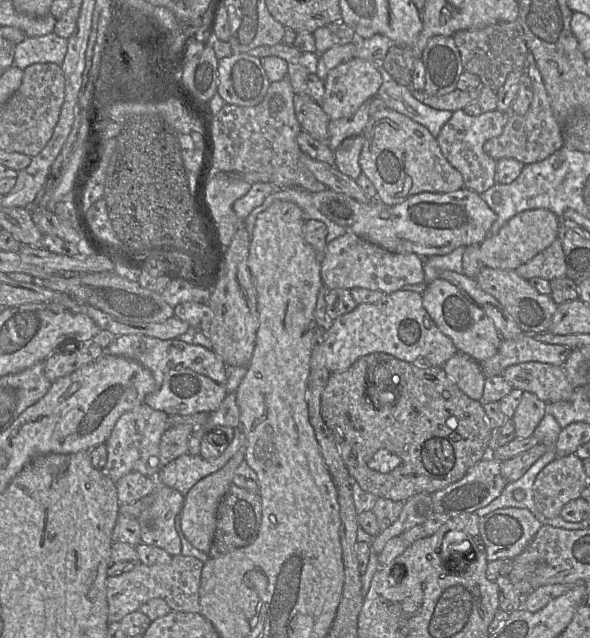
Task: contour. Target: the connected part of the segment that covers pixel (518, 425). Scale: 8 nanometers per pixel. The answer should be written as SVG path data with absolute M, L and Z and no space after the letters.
M524 391L513 417L516 438L527 438L533 435L536 427L546 414L547 403L535 394Z

